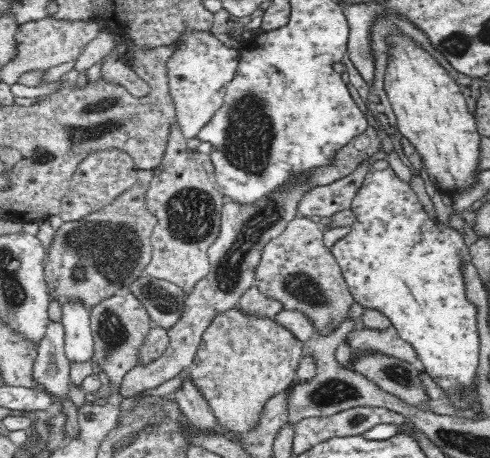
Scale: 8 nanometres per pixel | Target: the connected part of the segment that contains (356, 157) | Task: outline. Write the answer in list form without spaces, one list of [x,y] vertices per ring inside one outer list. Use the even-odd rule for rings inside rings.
[[[369,127],[363,134],[349,140],[345,146],[341,146],[333,154],[329,164],[311,168],[307,174],[293,174],[291,180],[287,180],[283,186],[273,190],[267,198],[257,198],[251,204],[241,204],[223,195],[220,233],[208,250],[210,271],[186,295],[181,318],[177,320],[175,326],[167,329],[169,344],[163,354],[151,364],[138,364],[123,376],[121,386],[117,388],[121,398],[133,397],[137,392],[156,388],[163,382],[175,378],[183,369],[189,368],[201,342],[202,334],[209,322],[215,318],[215,314],[235,307],[241,295],[254,285],[255,271],[261,262],[265,245],[279,236],[291,220],[299,217],[298,204],[303,195],[312,188],[327,186],[341,180],[354,171],[363,160],[367,160],[379,150],[381,150],[379,133]]]

